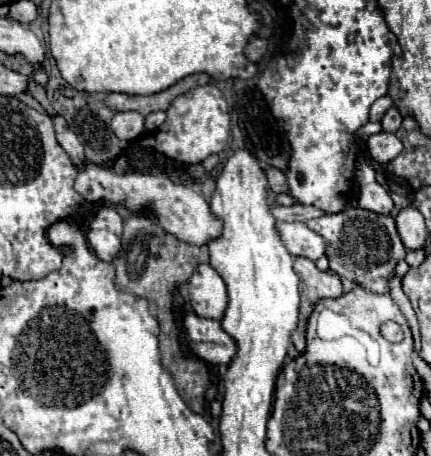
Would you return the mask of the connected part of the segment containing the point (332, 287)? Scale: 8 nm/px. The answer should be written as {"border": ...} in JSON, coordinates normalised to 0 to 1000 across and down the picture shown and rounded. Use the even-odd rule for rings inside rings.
{"border":[[[689,564],[684,568],[684,599],[694,603],[694,621],[698,621],[698,678],[694,678],[694,708],[680,735],[680,757],[694,774],[708,770],[708,721],[712,721],[712,700],[731,673],[731,660],[754,656],[754,651],[791,651],[796,647],[796,629],[791,629],[791,612],[782,599],[773,594],[740,594],[731,586],[726,572],[708,568],[708,564]]]}

